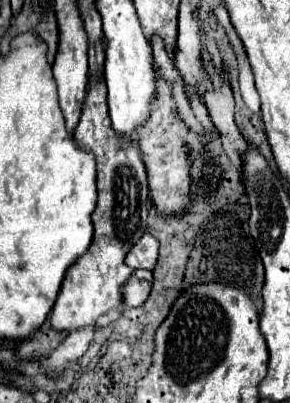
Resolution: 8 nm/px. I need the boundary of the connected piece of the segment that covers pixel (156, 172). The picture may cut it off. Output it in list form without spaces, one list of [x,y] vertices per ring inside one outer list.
[[[158,78],[158,98],[154,102],[154,112],[140,130],[140,150],[144,152],[144,164],[148,172],[148,184],[152,192],[152,200],[162,214],[178,214],[190,202],[190,164],[188,164],[188,148],[186,148],[186,134],[188,128],[182,120],[176,118],[174,102],[170,96],[170,86]]]

